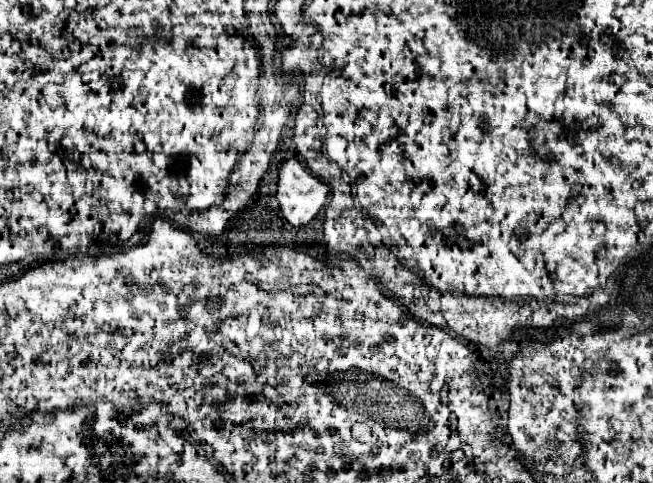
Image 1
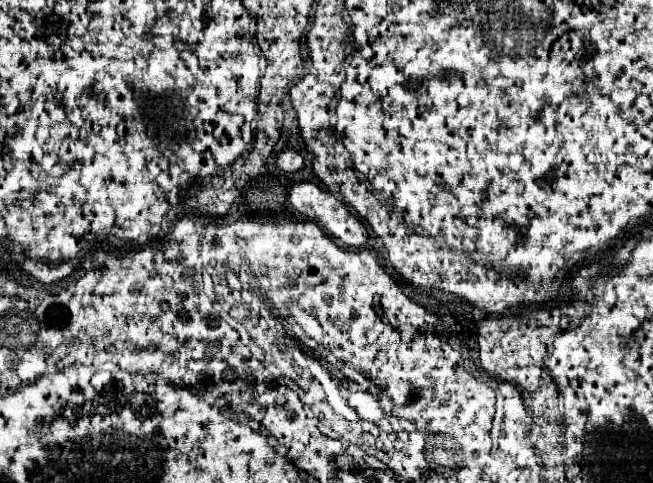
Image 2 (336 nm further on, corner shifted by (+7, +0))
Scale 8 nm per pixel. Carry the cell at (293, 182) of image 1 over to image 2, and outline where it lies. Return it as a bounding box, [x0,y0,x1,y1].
[291,182,369,248]

